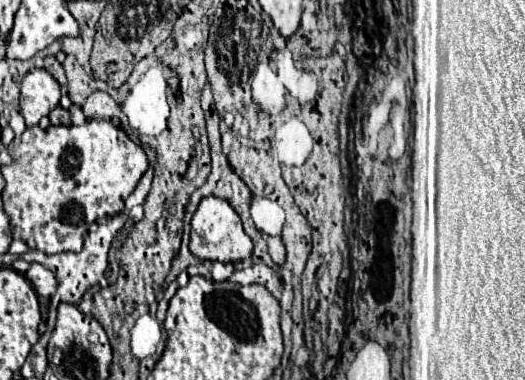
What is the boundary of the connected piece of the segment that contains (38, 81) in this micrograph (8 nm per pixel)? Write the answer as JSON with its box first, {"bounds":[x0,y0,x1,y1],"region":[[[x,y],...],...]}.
{"bounds":[21,68,61,126],"region":[[[33,68],[21,82],[21,114],[27,126],[39,124],[61,98],[61,86],[45,68]]]}

